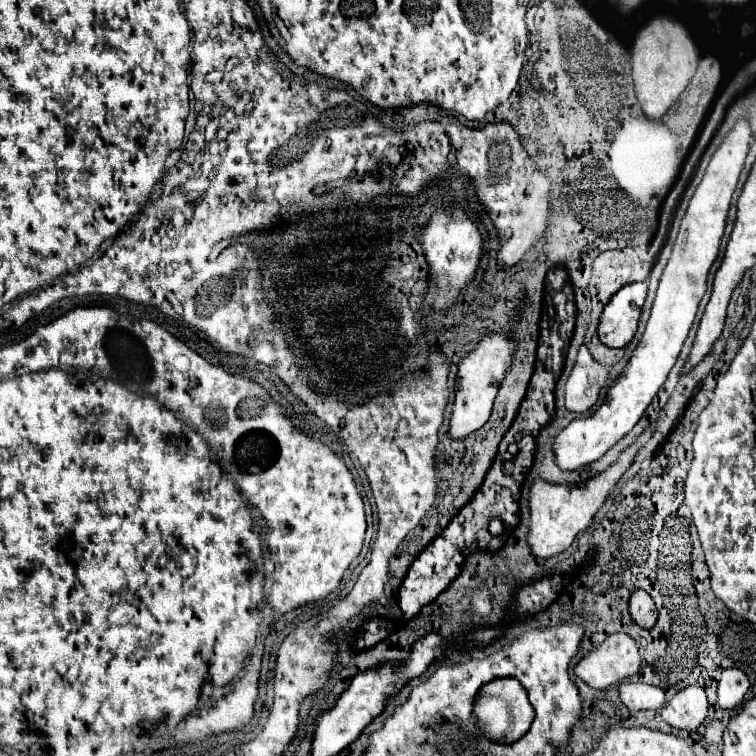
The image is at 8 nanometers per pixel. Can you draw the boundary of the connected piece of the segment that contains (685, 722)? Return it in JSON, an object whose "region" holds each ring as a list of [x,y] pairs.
{"region":[[[701,686],[679,690],[661,710],[663,720],[677,730],[695,730],[707,716],[707,694]]]}

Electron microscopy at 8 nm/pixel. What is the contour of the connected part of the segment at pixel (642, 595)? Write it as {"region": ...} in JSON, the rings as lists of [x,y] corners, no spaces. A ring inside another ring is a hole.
{"region":[[[635,590],[629,596],[629,612],[631,618],[641,626],[641,628],[653,628],[657,622],[657,608],[651,596],[645,590]]]}

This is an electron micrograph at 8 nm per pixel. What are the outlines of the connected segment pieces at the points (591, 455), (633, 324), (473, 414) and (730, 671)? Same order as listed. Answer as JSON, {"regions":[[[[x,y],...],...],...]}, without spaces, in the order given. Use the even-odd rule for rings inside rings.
{"regions":[[[[741,118],[737,126],[727,134],[715,156],[711,158],[707,172],[689,202],[689,208],[685,212],[685,218],[681,222],[673,246],[673,254],[659,280],[649,322],[625,370],[609,388],[603,404],[597,408],[593,416],[589,416],[587,420],[573,420],[567,428],[563,428],[555,436],[553,454],[555,454],[555,464],[561,470],[571,472],[599,460],[611,446],[615,446],[625,434],[631,432],[631,428],[639,422],[639,418],[643,416],[643,412],[647,410],[647,406],[651,404],[651,400],[667,380],[667,374],[673,368],[681,352],[681,346],[687,338],[687,332],[695,320],[697,306],[705,294],[709,268],[719,254],[719,240],[725,230],[729,202],[735,192],[741,168],[745,164],[749,144],[751,144],[751,128],[747,118]]],[[[645,282],[627,284],[611,296],[611,300],[605,304],[601,312],[599,326],[597,326],[599,340],[605,346],[625,348],[631,342],[637,330],[645,296],[647,296]]],[[[497,332],[497,334],[485,334],[483,340],[475,346],[475,350],[465,356],[465,360],[461,360],[459,364],[459,390],[457,390],[457,398],[453,404],[453,416],[451,416],[451,428],[449,428],[449,436],[451,438],[465,438],[469,432],[475,432],[477,428],[481,428],[491,414],[493,408],[493,400],[497,394],[497,384],[503,382],[507,364],[511,362],[515,350],[515,342],[507,336],[507,332]]],[[[725,668],[721,672],[717,694],[719,694],[719,706],[729,710],[743,702],[745,692],[749,690],[749,680],[745,680],[745,672],[739,668]]]]}

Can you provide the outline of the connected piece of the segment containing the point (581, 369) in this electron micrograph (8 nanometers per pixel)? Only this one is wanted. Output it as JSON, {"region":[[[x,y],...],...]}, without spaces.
{"region":[[[587,346],[579,348],[575,366],[567,378],[565,386],[565,408],[569,412],[587,412],[599,398],[599,390],[603,388],[609,376],[609,368],[595,362],[589,354]]]}

